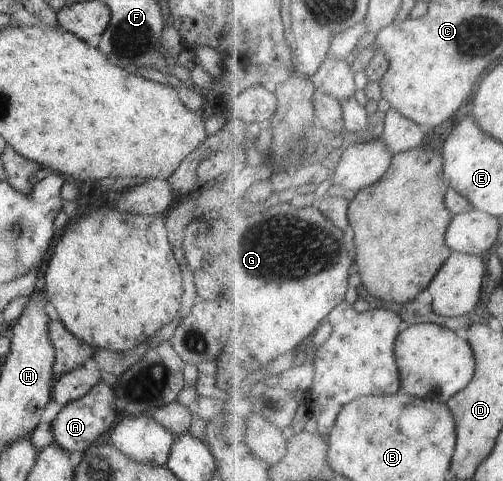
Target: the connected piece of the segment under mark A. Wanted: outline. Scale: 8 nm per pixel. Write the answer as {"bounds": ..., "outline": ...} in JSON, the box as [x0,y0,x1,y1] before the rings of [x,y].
{"bounds":[51,376,117,454],"outline":[[[104,376],[102,382],[92,387],[82,398],[61,407],[61,411],[51,422],[53,443],[69,454],[85,453],[87,448],[95,445],[97,438],[100,440],[109,428],[114,427],[117,414],[113,380]]]}

